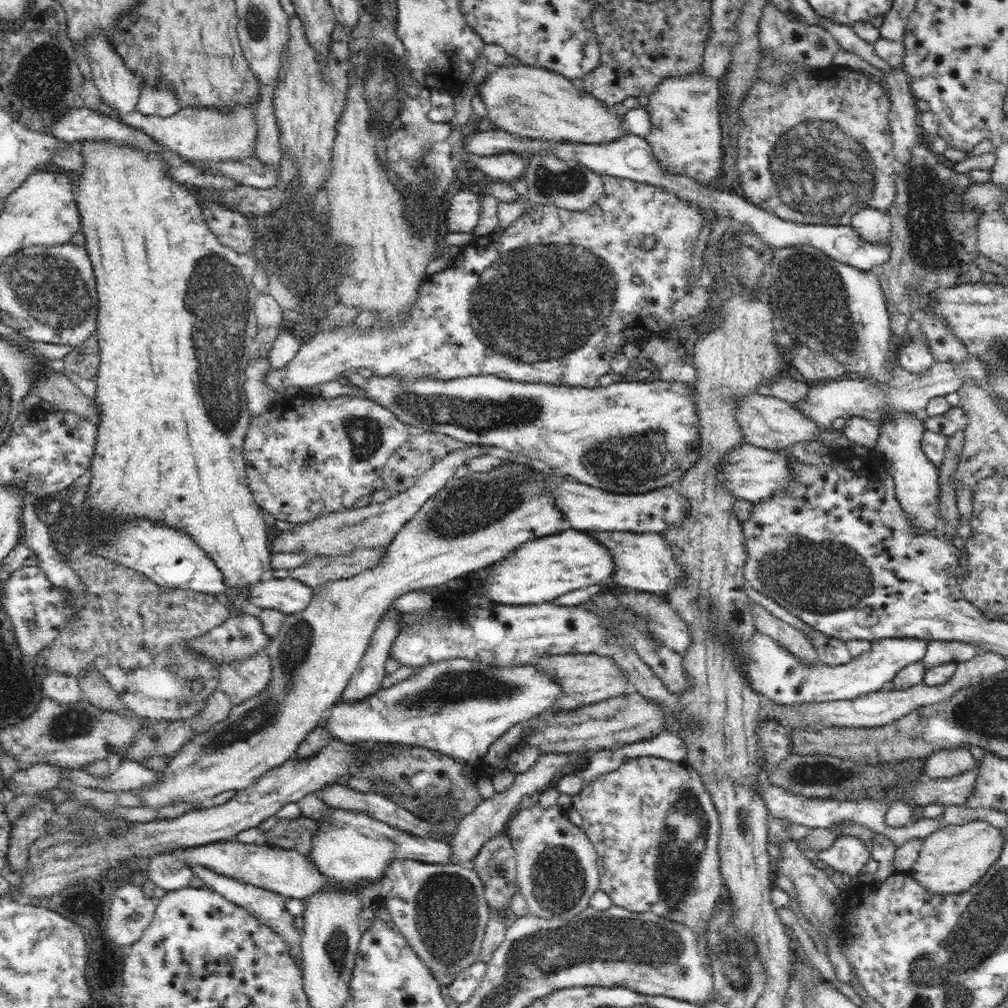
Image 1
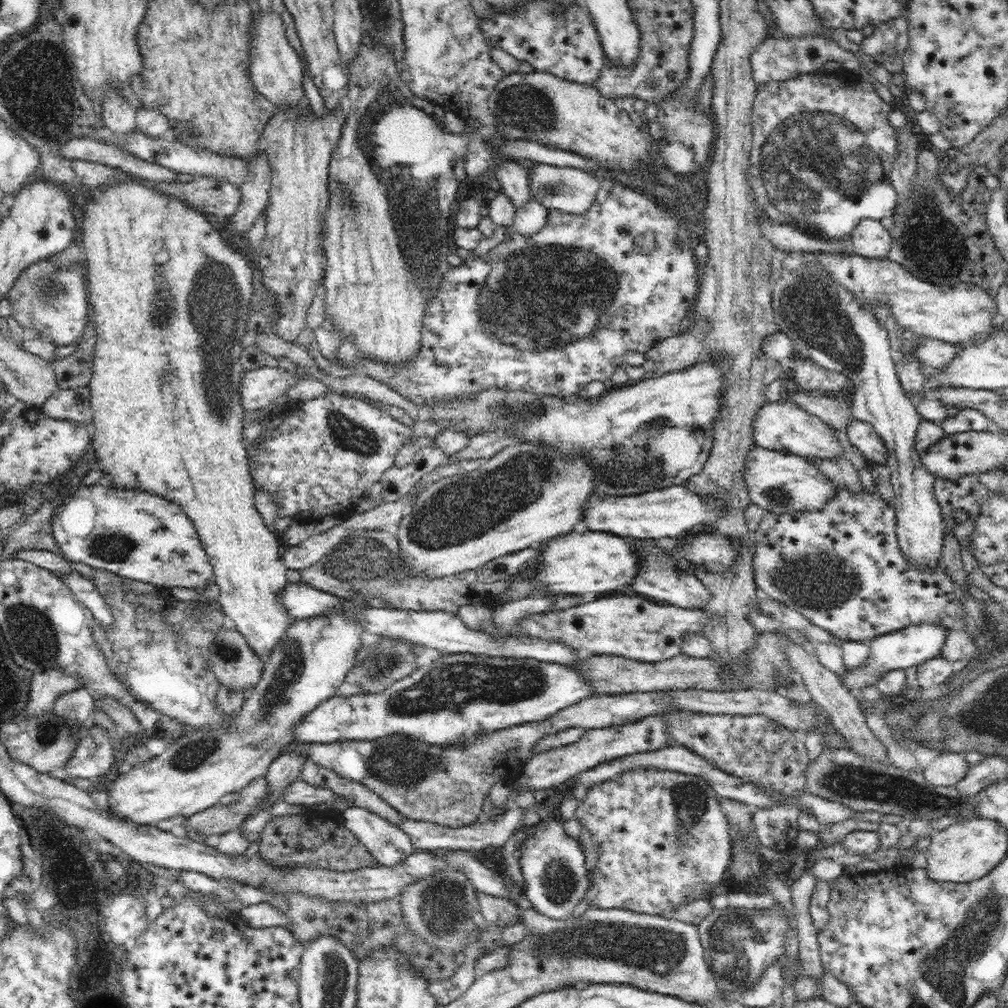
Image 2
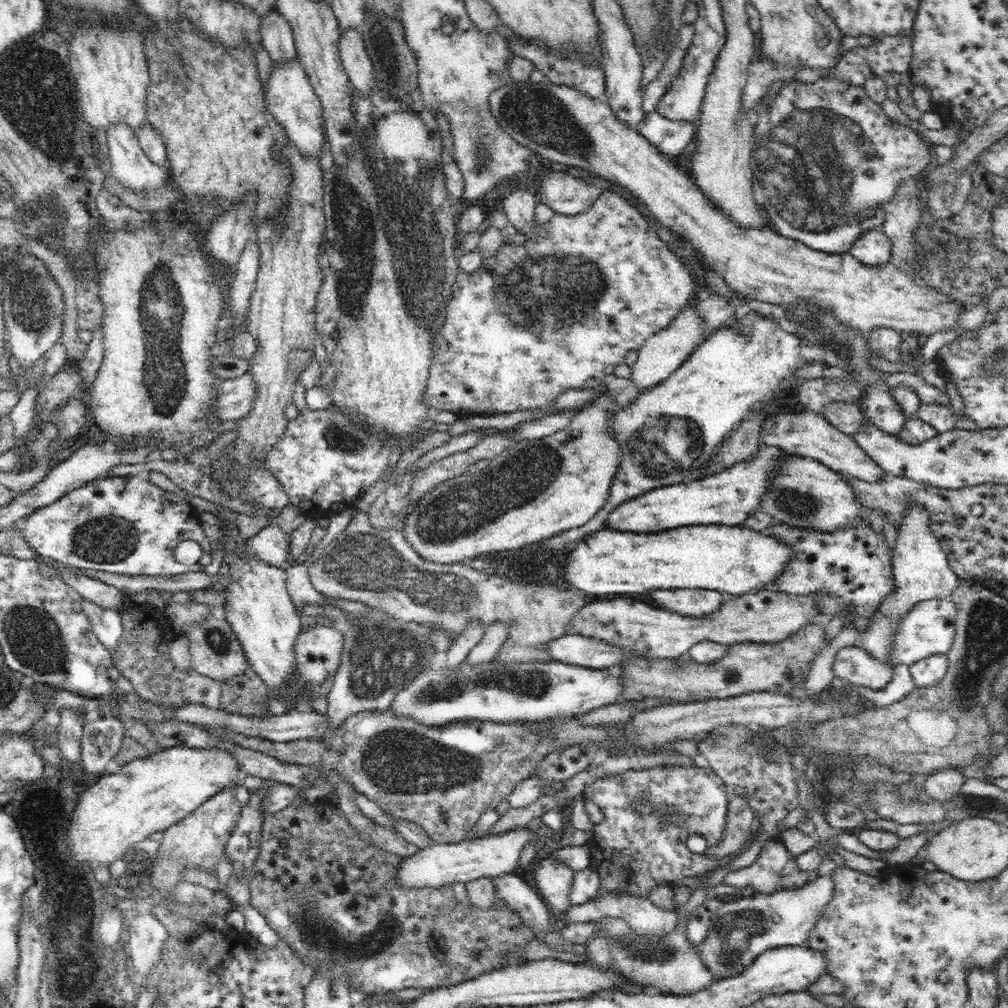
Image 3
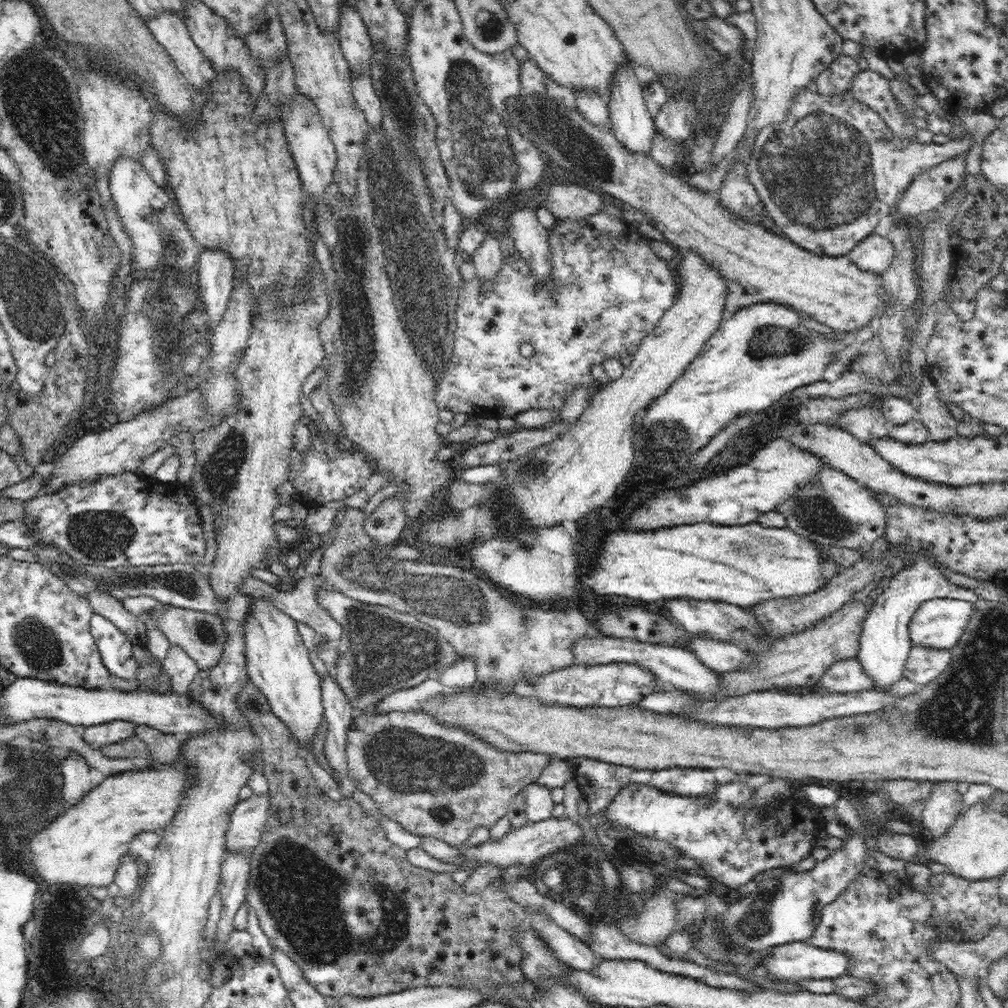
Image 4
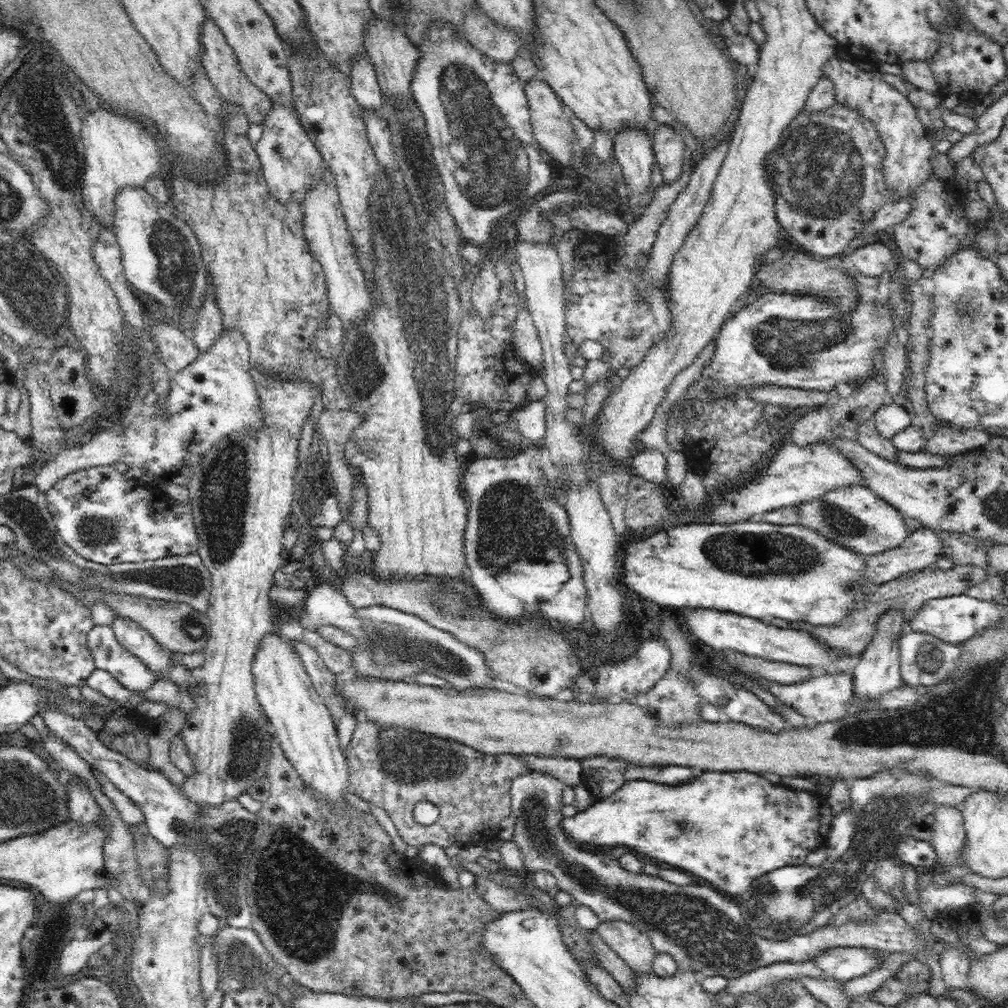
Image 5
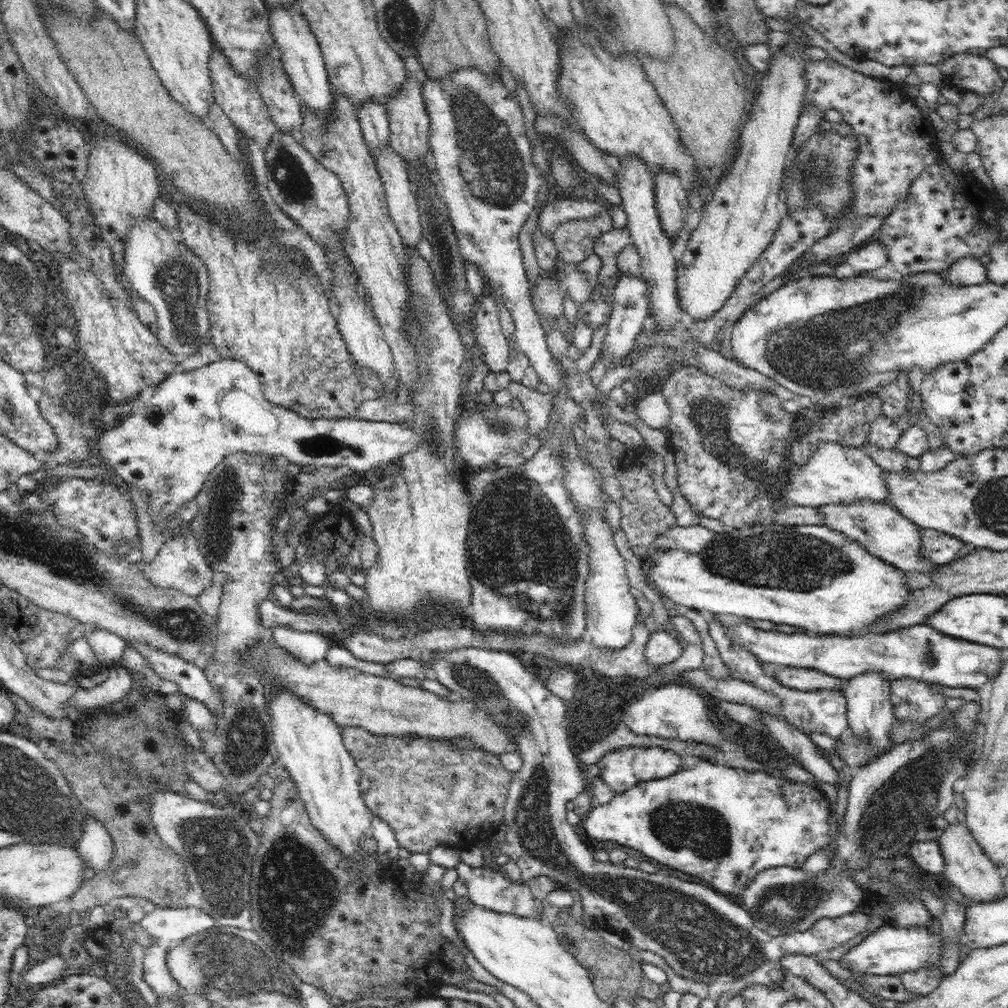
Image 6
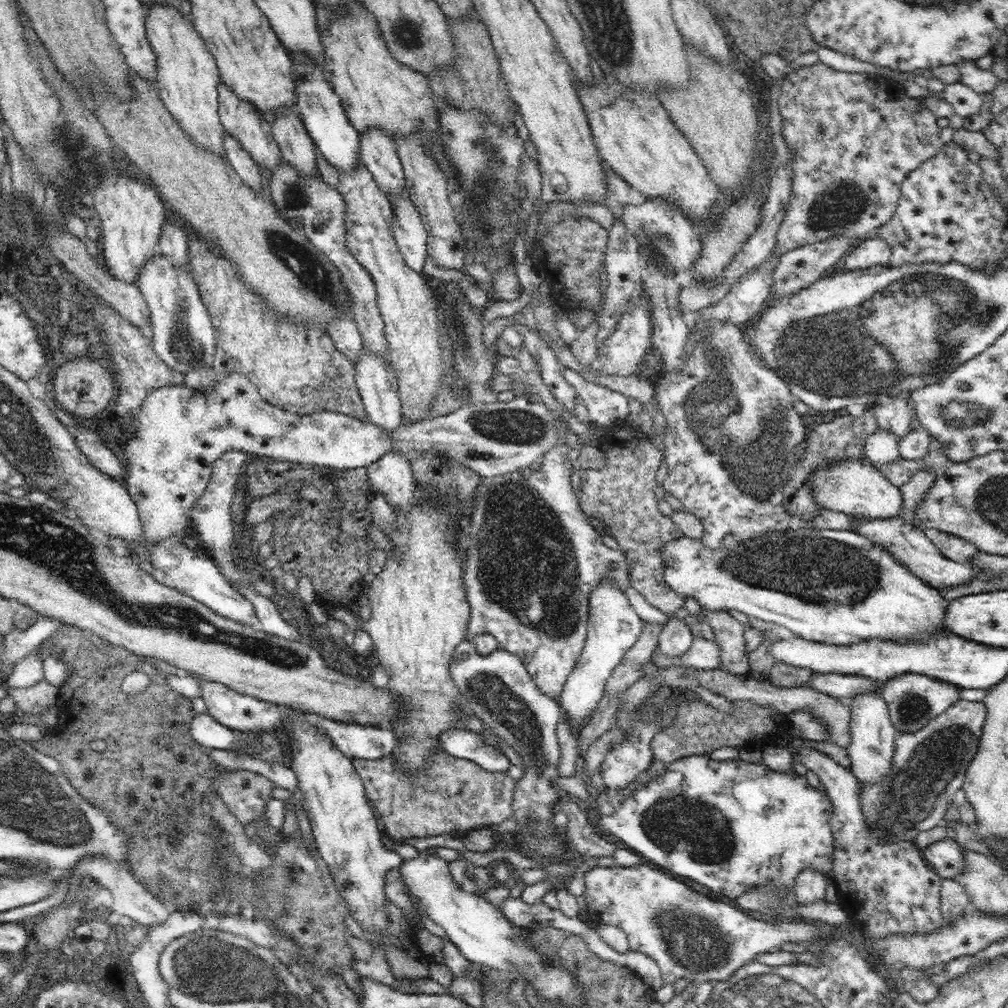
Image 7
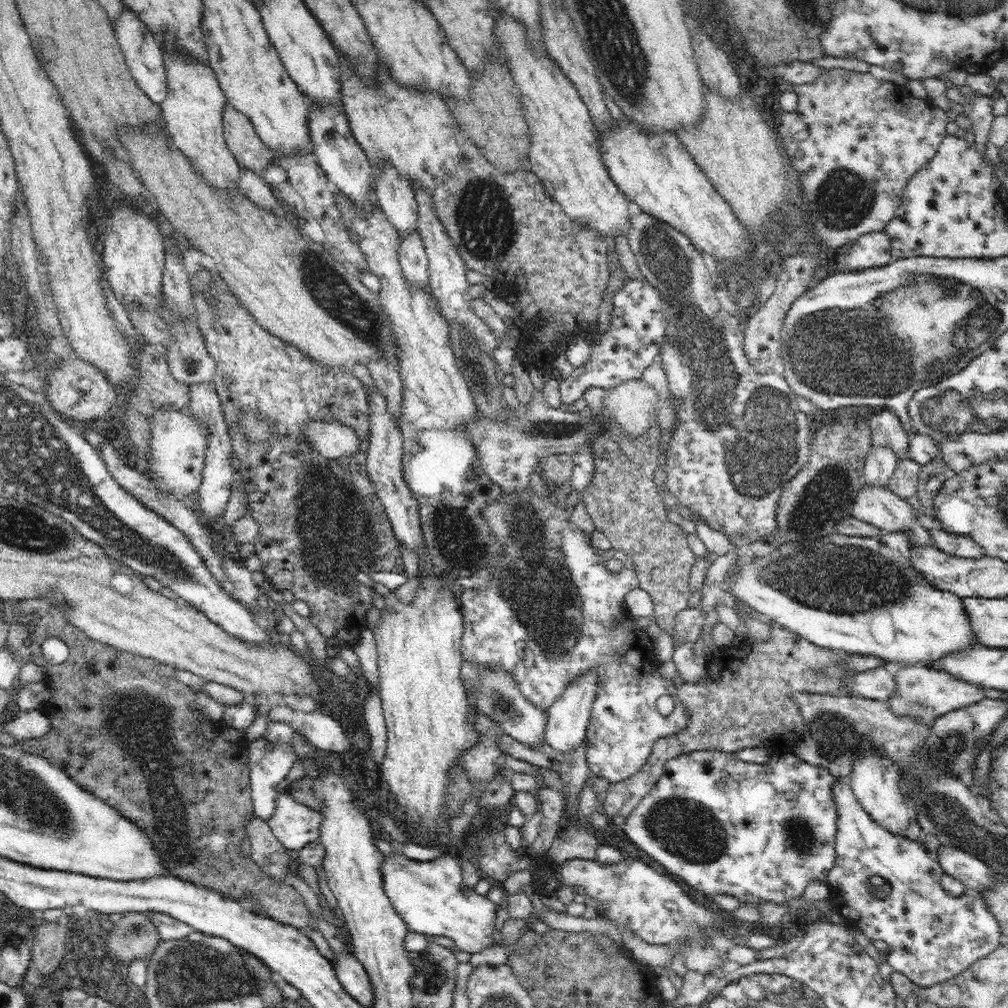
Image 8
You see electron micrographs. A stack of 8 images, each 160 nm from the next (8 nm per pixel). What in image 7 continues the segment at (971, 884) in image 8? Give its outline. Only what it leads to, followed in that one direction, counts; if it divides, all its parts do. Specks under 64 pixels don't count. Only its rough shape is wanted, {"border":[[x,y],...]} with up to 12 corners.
{"border":[[942,839],[920,850],[940,878],[954,878],[960,845]]}

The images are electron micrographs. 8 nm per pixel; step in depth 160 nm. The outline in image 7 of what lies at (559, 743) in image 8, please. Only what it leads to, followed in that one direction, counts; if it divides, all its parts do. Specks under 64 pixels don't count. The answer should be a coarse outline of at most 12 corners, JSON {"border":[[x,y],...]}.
{"border":[[613,564],[588,595],[587,637],[559,698],[581,724],[642,632]]}

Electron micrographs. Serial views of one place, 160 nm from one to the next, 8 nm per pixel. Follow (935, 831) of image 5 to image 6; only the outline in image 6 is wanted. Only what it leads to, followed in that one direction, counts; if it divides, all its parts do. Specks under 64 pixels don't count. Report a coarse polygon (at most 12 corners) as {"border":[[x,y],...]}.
{"border":[[965,823],[937,838],[942,873],[975,901],[1000,896],[1002,870]]}

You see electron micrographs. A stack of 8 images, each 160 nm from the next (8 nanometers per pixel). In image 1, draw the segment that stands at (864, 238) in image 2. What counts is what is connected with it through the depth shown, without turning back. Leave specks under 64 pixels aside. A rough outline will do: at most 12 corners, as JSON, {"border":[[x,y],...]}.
{"border":[[865,208],[850,224],[868,242],[888,241],[888,210]]}

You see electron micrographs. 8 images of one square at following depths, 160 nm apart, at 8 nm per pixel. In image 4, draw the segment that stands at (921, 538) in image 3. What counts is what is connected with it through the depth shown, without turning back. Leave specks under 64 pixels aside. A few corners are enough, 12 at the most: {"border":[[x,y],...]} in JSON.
{"border":[[916,552],[871,604],[859,659],[876,688],[903,676],[910,618],[938,598],[976,601]]}

